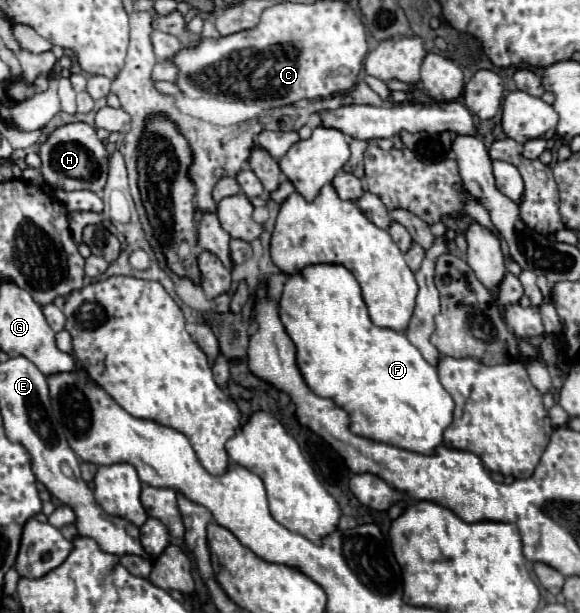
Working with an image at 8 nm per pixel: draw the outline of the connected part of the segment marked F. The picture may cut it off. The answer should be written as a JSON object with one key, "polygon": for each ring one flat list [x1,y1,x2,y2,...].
{"polygon":[[315,264,289,276,279,300,279,318,297,348,297,366,307,386,347,410,353,434,419,454,435,454,435,448,443,444,445,428,453,422,455,402,441,386,437,370,425,362,403,332,383,330,371,322,361,288,347,268]]}

